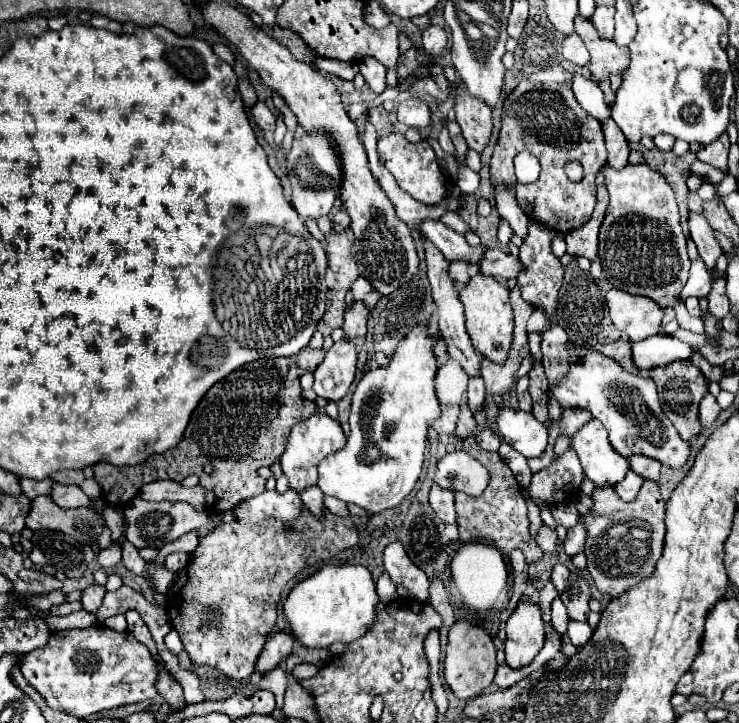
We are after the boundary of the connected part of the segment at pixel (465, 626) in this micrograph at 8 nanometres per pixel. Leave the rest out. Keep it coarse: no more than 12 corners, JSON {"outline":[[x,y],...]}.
{"outline":[[466,619],[448,631],[444,679],[472,699],[496,675],[496,647]]}

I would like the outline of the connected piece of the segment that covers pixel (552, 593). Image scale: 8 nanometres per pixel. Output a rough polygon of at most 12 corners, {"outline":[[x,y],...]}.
{"outline":[[552,583],[540,591],[542,617],[550,625],[550,603],[558,597]]}

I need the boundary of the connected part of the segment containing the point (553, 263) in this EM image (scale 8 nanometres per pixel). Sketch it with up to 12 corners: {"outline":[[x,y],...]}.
{"outline":[[530,221],[520,247],[524,301],[552,317],[562,269],[554,231]]}

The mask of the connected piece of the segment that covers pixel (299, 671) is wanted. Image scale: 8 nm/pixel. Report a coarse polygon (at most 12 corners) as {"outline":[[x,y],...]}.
{"outline":[[304,663],[292,671],[298,681],[314,677],[320,667]]}

